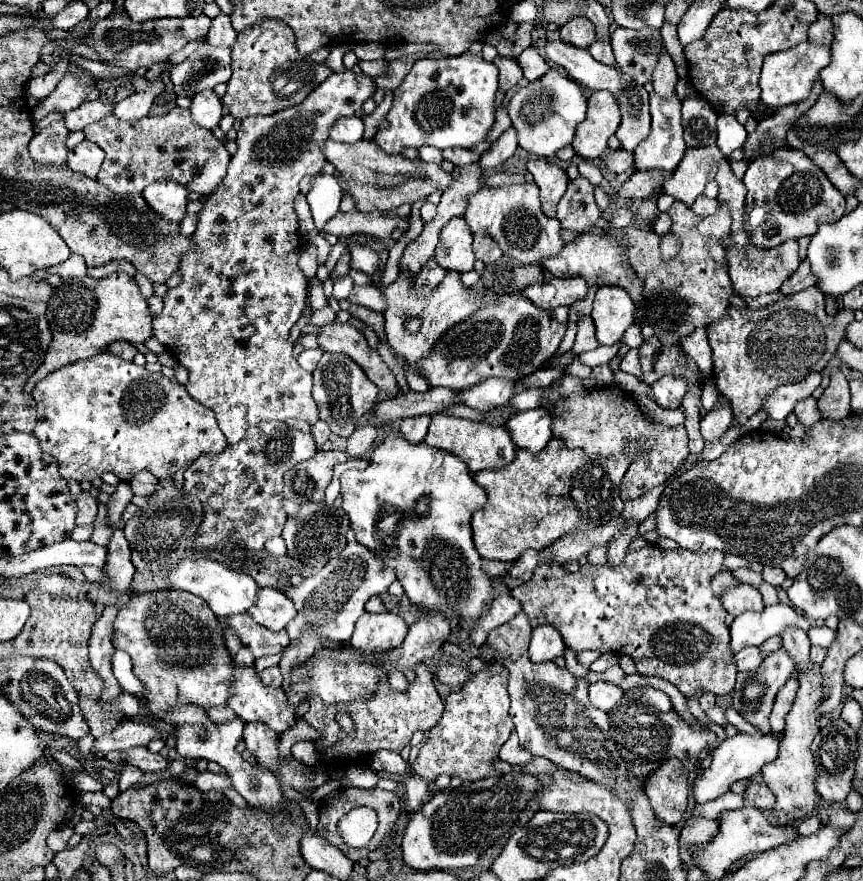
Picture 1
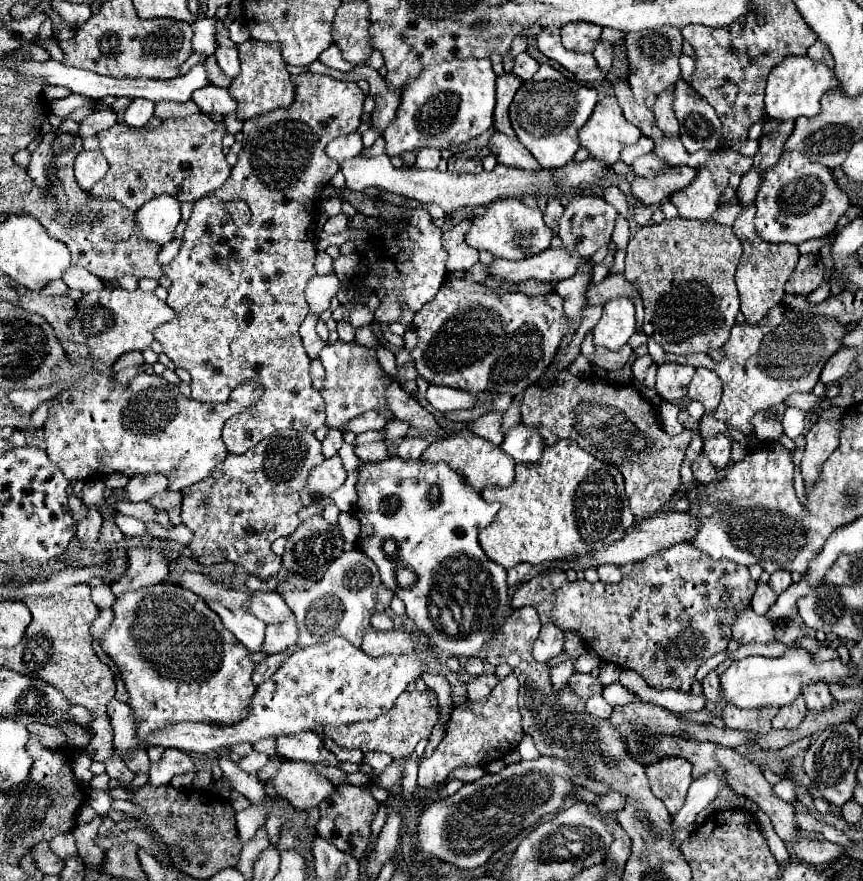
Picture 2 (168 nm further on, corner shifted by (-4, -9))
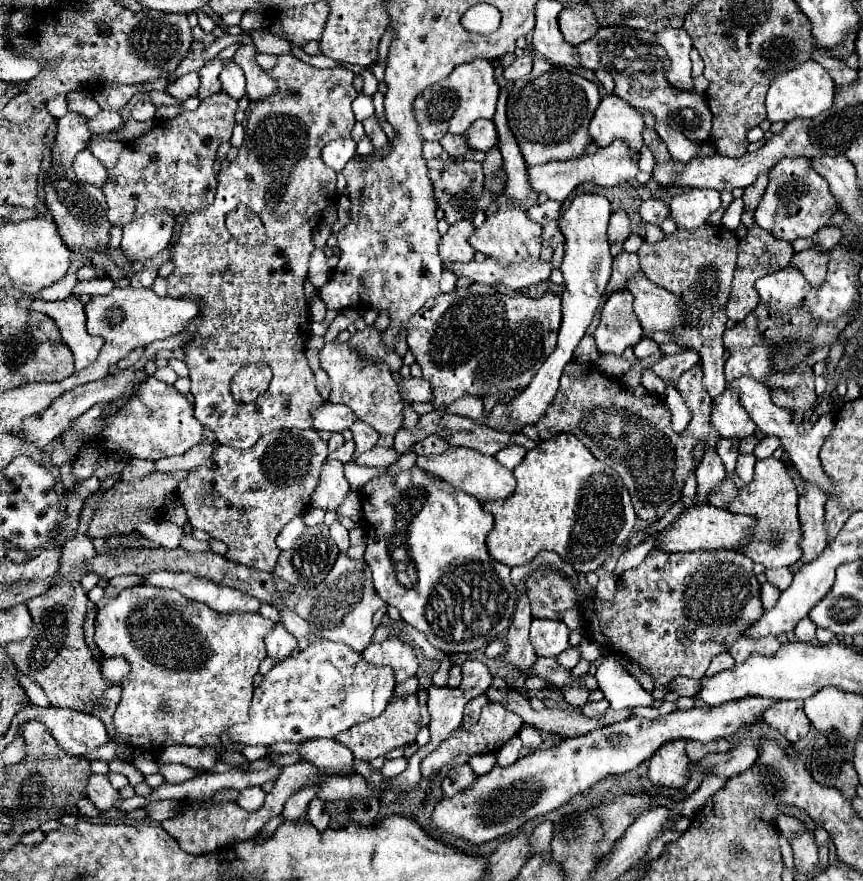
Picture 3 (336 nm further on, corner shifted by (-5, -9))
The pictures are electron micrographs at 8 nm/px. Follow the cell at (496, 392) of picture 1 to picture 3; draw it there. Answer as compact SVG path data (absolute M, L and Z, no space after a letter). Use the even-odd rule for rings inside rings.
M402 377L402 393L408 401L430 401L432 387L426 379L418 377Z

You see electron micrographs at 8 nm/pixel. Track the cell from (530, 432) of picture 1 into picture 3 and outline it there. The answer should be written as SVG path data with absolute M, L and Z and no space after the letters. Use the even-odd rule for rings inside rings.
M508 445L504 447L504 451L500 451L496 455L496 459L506 467L506 469L514 469L520 465L520 461L524 459L526 455L526 449L522 445Z

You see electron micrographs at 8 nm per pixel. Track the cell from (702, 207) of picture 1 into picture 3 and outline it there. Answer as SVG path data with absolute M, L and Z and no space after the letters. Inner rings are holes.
M734 199L730 205L728 205L728 209L726 209L726 213L722 215L722 225L726 227L726 229L730 229L730 231L734 231L738 225L740 225L740 215L742 215L742 199Z

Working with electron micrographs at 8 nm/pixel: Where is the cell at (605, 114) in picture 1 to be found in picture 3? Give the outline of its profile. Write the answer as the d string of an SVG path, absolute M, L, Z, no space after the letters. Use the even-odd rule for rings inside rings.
M606 95L588 127L594 143L598 147L608 147L614 139L624 139L632 143L632 149L642 149L642 129L644 117L638 109L628 105L618 95Z

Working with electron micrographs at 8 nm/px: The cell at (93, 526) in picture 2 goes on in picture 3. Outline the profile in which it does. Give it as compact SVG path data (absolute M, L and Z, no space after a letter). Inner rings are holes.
M86 535L72 537L62 545L62 557L60 557L60 567L58 567L58 575L62 577L62 581L54 583L52 587L48 587L48 591L44 591L42 595L28 601L28 609L30 609L30 615L34 619L34 629L24 641L16 641L16 643L10 643L6 647L6 653L14 661L18 671L28 675L32 681L36 681L46 691L52 707L68 707L68 709L82 711L86 707L100 703L104 691L110 687L110 683L104 681L100 675L100 663L92 657L90 649L84 643L84 629L82 629L88 595L80 587L78 577L82 577L88 560L94 556L96 556L96 550L90 543L90 537L86 537Z

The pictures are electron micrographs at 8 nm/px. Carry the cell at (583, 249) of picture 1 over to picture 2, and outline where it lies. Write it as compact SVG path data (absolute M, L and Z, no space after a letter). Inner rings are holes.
M547 249L531 259L521 261L507 261L507 259L495 259L487 271L499 279L505 281L561 281L573 277L579 267L587 265L589 259L573 255L567 249Z

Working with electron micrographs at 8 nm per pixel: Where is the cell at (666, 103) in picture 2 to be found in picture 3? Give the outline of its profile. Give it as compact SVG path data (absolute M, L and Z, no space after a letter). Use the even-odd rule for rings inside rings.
M656 123L656 133L666 143L672 159L682 161L682 163L688 163L690 159L694 159L702 147L702 143L686 139L684 135L680 135L680 131L672 131L666 123Z

